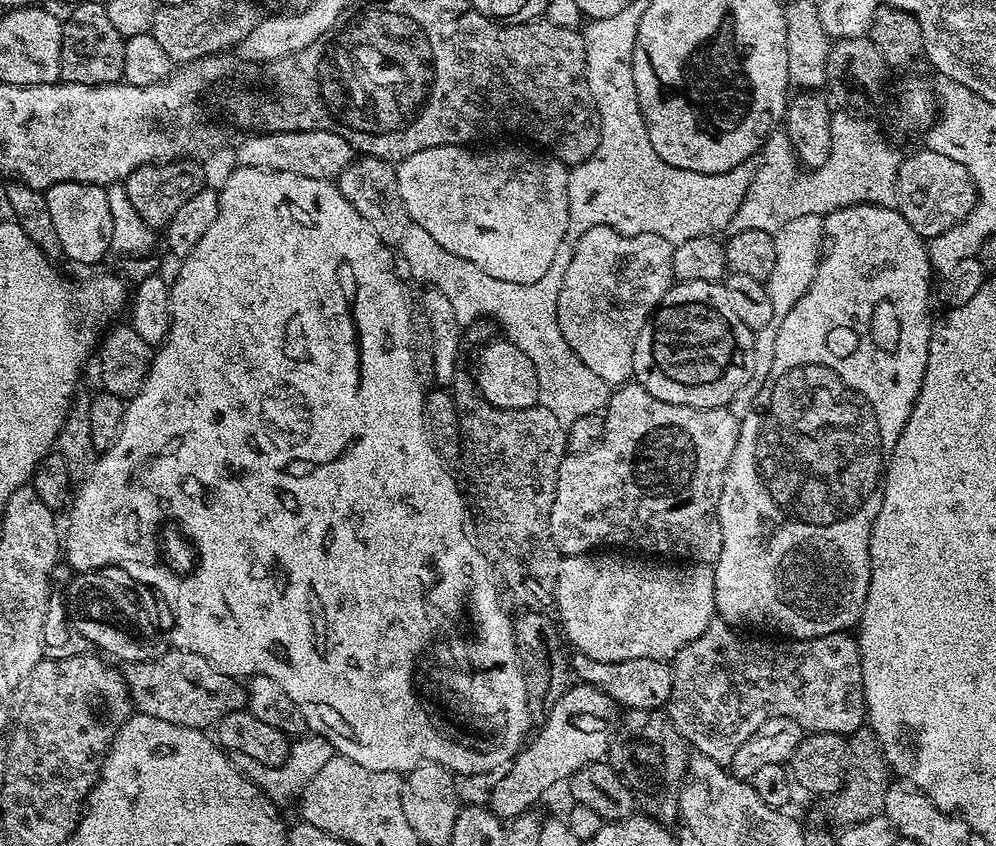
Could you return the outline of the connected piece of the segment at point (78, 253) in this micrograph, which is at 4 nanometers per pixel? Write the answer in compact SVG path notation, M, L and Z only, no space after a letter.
M58 182L43 189L42 193L65 257L69 256L76 264L96 264L104 255L109 255L113 223L110 222L107 187L82 182Z

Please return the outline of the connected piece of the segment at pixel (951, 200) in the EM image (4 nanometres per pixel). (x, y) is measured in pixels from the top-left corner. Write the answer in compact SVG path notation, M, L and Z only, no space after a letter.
M921 148L909 154L899 166L897 176L896 208L906 218L906 222L925 240L938 237L950 229L973 210L977 200L977 188L960 162L954 158Z

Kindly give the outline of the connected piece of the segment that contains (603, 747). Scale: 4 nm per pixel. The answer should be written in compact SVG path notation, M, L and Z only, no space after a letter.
M577 683L569 687L547 712L543 723L540 733L536 737L533 735L511 757L507 765L508 773L492 788L490 807L493 815L500 817L501 821L513 820L523 812L535 809L540 796L546 795L555 784L563 785L571 780L578 770L582 770L582 766L603 761L618 728L618 706L602 690Z

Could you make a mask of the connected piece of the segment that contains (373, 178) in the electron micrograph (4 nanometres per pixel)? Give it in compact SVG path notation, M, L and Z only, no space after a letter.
M361 155L340 172L334 183L342 198L346 198L346 202L350 202L350 206L354 206L358 214L362 214L368 228L379 240L387 246L399 245L404 228L410 221L398 190L396 168L389 161Z

